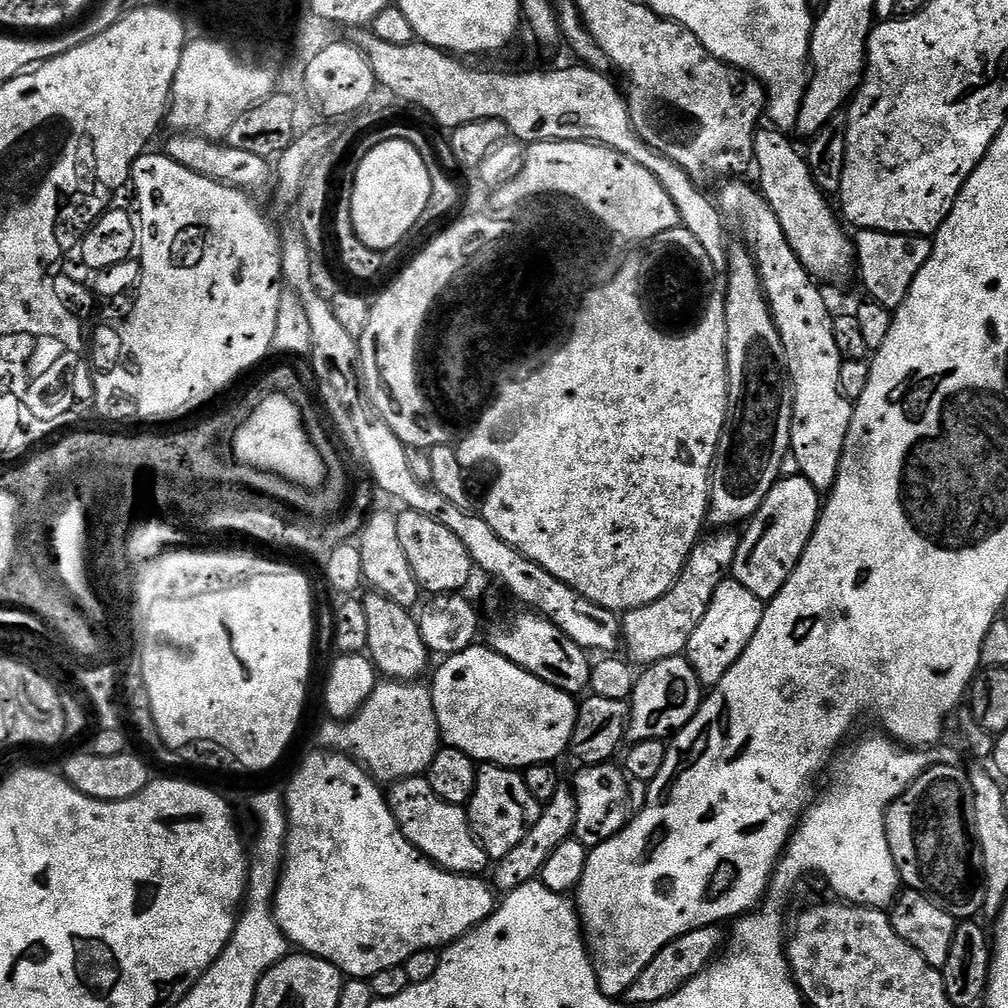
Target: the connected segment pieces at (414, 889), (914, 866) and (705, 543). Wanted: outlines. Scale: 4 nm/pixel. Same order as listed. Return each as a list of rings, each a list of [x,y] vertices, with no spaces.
[[[319,751],[301,762],[300,769],[293,774],[292,781],[289,782],[288,788],[286,787],[288,841],[284,847],[284,862],[280,869],[280,884],[276,888],[274,911],[278,926],[284,931],[289,945],[296,947],[297,944],[300,947],[297,949],[301,953],[330,962],[345,977],[367,980],[369,976],[378,974],[378,970],[390,970],[390,966],[402,966],[406,958],[410,958],[410,954],[418,950],[430,950],[431,948],[443,950],[458,938],[465,936],[472,928],[477,928],[495,910],[498,903],[498,896],[493,885],[479,875],[458,876],[455,872],[446,872],[432,863],[404,837],[395,818],[392,817],[385,789],[373,780],[361,765],[342,752]]]
[[[933,763],[913,784],[888,807],[884,829],[904,888],[926,894],[934,906],[957,918],[976,918],[984,906],[984,872],[980,869],[980,854],[976,835],[972,832],[972,791],[968,772],[956,764]]]
[[[716,530],[713,536],[707,536],[692,549],[674,586],[670,586],[662,598],[623,613],[620,622],[622,648],[628,651],[627,659],[633,665],[657,664],[666,658],[687,653],[690,634],[698,630],[698,622],[702,622],[706,606],[710,606],[710,598],[714,598],[714,590],[718,590],[720,583],[726,579],[726,570],[731,569],[734,554],[738,554],[741,533],[736,530]]]

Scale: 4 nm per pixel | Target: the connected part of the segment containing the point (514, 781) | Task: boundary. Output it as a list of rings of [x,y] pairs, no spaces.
[[[481,763],[476,770],[474,794],[466,806],[468,825],[476,841],[486,850],[489,861],[506,858],[538,822],[542,804],[530,794],[523,775],[514,768],[501,768],[498,764]]]

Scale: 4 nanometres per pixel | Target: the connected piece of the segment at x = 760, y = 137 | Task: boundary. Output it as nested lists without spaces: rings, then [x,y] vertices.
[[[772,126],[767,127],[761,127],[754,138],[754,172],[760,175],[760,192],[770,210],[774,210],[774,218],[782,222],[788,244],[794,254],[798,254],[808,273],[817,281],[829,280],[832,284],[840,284],[854,272],[853,241],[844,233],[845,225],[838,219],[834,208],[832,213],[829,197],[814,182],[801,149],[799,152],[785,133]]]

